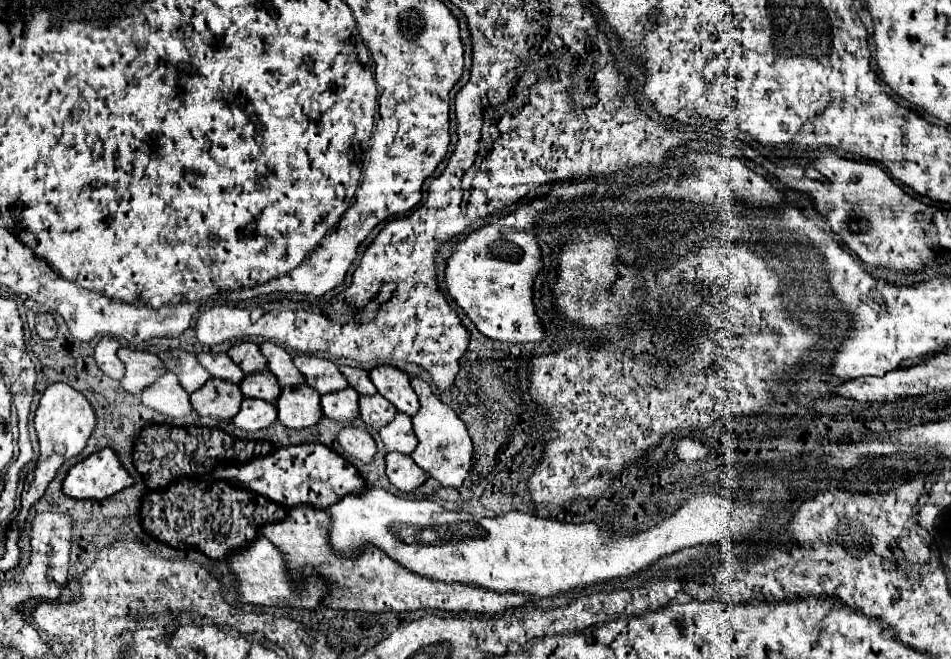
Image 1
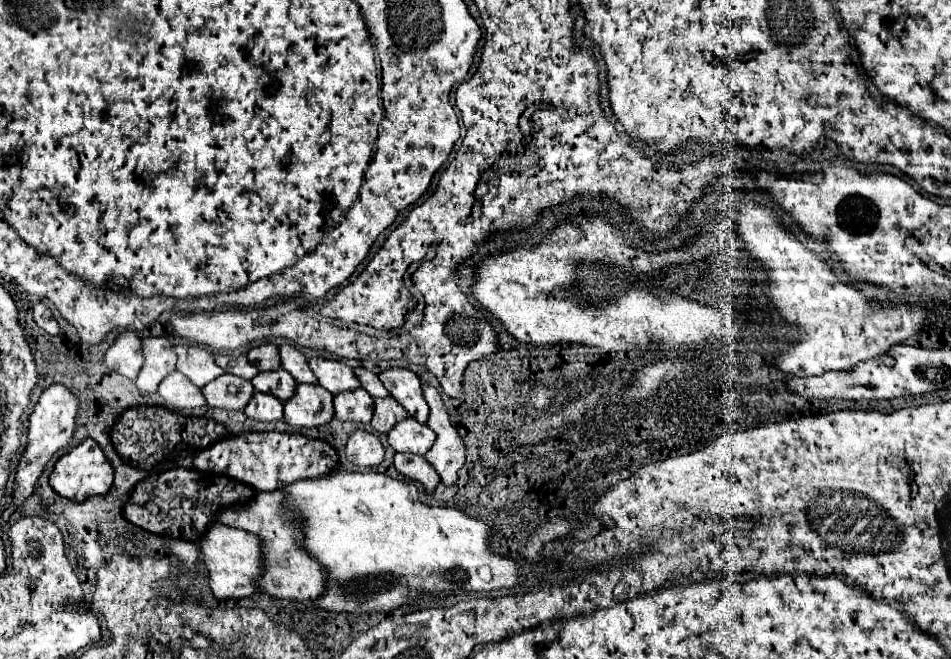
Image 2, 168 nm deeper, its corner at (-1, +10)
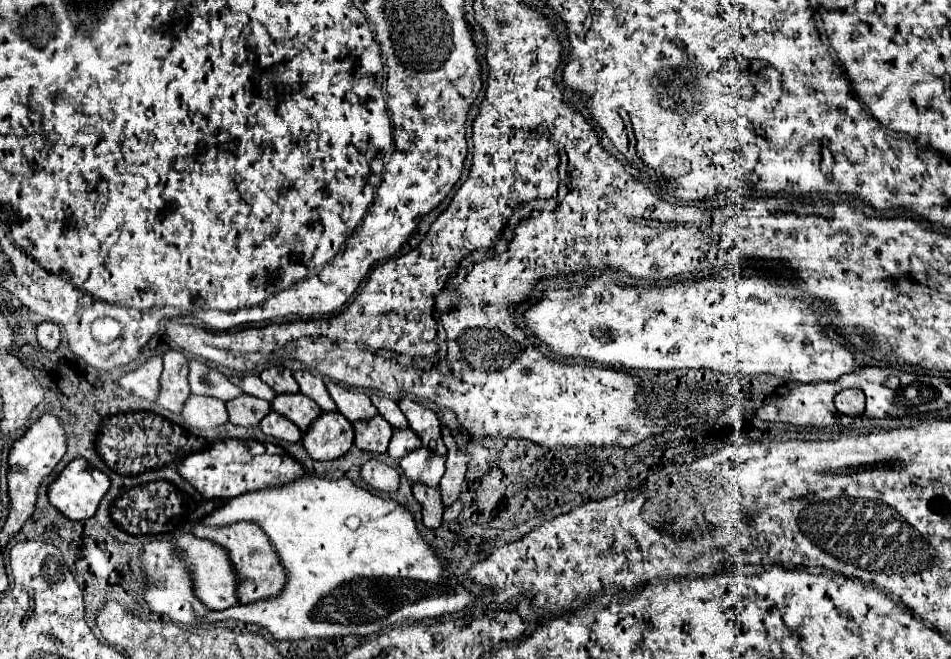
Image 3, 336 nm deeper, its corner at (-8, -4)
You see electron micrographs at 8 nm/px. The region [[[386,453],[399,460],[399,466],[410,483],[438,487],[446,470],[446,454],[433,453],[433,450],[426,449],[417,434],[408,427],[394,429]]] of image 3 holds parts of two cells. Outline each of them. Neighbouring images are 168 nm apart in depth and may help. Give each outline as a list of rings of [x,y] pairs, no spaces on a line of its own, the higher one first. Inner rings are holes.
[[[411,428],[394,429],[386,453],[388,453],[389,457],[399,460],[404,458],[405,454],[421,446],[421,440]]]
[[[421,446],[399,459],[399,466],[410,483],[424,483],[438,487],[445,473],[446,454],[433,453],[433,450]]]

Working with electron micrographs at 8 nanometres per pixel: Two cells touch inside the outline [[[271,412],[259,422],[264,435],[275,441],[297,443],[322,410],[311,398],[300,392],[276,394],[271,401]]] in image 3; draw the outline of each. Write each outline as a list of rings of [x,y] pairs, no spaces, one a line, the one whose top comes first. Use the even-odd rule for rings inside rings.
[[[300,392],[276,394],[271,401],[271,409],[291,420],[302,433],[308,430],[322,412],[314,400]]]
[[[268,412],[267,415],[259,422],[259,428],[264,435],[273,437],[275,441],[287,441],[297,443],[301,441],[302,431],[291,420],[281,414]]]

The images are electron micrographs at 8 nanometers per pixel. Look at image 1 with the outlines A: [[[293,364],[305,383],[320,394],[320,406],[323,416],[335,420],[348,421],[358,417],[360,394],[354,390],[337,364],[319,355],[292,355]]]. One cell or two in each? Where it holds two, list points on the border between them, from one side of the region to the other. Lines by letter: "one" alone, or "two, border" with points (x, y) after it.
A: two, border (348, 386), (334, 391), (320, 395)

